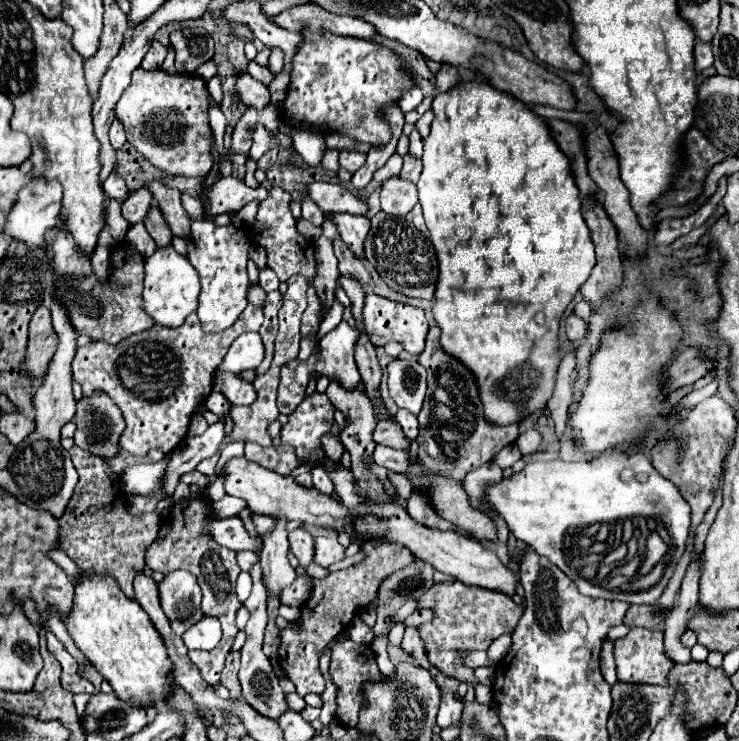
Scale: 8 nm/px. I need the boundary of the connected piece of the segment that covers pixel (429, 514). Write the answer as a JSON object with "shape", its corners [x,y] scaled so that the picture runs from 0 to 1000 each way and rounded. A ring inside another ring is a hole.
{"shape":[[[562,661],[553,672],[553,683],[551,683],[551,691],[553,696],[578,710],[578,713],[586,713],[586,715],[618,715],[616,710],[610,710],[610,704],[594,699],[589,691],[586,691],[586,683],[578,677],[578,672],[572,672],[572,667],[567,661]]]}

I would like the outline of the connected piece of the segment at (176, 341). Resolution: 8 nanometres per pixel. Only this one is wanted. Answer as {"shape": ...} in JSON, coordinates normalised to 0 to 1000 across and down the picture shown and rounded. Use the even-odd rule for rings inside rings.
{"shape":[[[337,410],[321,435],[299,451],[277,451],[261,421],[242,443],[207,437],[202,445],[169,456],[158,467],[126,459],[118,467],[104,470],[99,483],[99,510],[110,516],[112,532],[126,532],[126,526],[134,524],[164,551],[172,570],[164,588],[166,607],[180,615],[196,615],[204,605],[229,613],[253,586],[253,572],[264,551],[283,534],[291,494],[302,489],[313,462],[329,448],[350,445],[353,437],[353,413]]]}

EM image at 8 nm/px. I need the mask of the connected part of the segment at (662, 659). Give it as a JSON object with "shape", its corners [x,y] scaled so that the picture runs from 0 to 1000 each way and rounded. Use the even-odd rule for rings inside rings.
{"shape":[[[854,848],[851,856],[832,866],[832,896],[835,896],[835,915],[848,923],[859,920],[878,920],[889,926],[903,926],[903,910],[908,904],[905,888],[897,877],[897,856],[881,853],[873,848]]]}

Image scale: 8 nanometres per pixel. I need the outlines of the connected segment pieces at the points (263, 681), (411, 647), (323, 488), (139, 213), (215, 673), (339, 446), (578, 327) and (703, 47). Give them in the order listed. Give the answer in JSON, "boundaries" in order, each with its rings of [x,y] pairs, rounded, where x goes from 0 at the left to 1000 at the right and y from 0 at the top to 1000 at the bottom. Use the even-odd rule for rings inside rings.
{"boundaries":[[[[350,756],[342,761],[342,767],[337,769],[340,775],[340,783],[342,783],[342,796],[340,796],[340,804],[332,810],[332,821],[337,823],[337,837],[334,837],[334,845],[332,845],[332,856],[334,856],[334,864],[326,874],[326,904],[323,904],[323,920],[326,920],[326,928],[329,928],[329,945],[345,955],[353,966],[359,969],[367,969],[367,972],[375,972],[378,964],[386,964],[388,961],[388,945],[386,945],[386,937],[378,926],[378,918],[375,912],[369,910],[367,904],[367,896],[364,896],[364,888],[356,883],[353,872],[356,872],[356,853],[359,853],[359,845],[361,845],[361,818],[359,818],[359,807],[361,807],[361,799],[359,799],[359,791],[353,788],[353,764],[350,764]]],[[[551,846],[548,849],[543,877],[548,883],[555,883],[560,892],[572,901],[579,904],[583,900],[564,846]]],[[[429,629],[429,632],[424,632],[421,640],[424,640],[424,656],[426,656],[432,664],[437,664],[437,667],[451,667],[451,650],[448,650],[448,645],[445,645],[445,640],[442,640],[440,632]]],[[[188,254],[164,275],[164,289],[175,302],[191,300],[196,294],[199,283],[204,281],[204,273],[207,273],[204,259],[199,254]]],[[[269,669],[264,675],[256,672],[256,675],[245,677],[242,683],[234,683],[234,691],[231,691],[231,699],[229,699],[231,718],[229,718],[229,723],[223,729],[207,731],[199,740],[196,761],[204,769],[221,772],[221,775],[234,772],[234,769],[256,769],[258,775],[267,777],[269,794],[275,799],[275,818],[272,818],[275,829],[277,831],[291,831],[299,839],[302,858],[299,858],[299,866],[283,880],[277,880],[277,877],[256,877],[256,888],[269,901],[275,918],[280,923],[291,926],[296,920],[299,904],[304,901],[304,885],[313,877],[313,869],[315,869],[315,864],[321,858],[318,829],[326,821],[326,812],[321,810],[321,802],[318,802],[318,783],[321,783],[326,767],[321,761],[321,750],[318,750],[315,742],[296,737],[283,721],[275,721],[275,713],[277,713],[277,707],[286,699],[288,699],[286,683],[280,680],[280,675],[275,669]]],[[[442,583],[437,591],[434,591],[434,599],[437,599],[437,610],[442,613],[442,618],[459,623],[461,621],[461,613],[464,613],[464,596],[459,591],[459,586],[451,586],[451,583]]],[[[770,424],[765,432],[765,445],[767,445],[767,456],[792,456],[794,437],[778,424]]],[[[943,57],[940,59],[940,92],[943,92],[943,97],[959,92],[962,86],[965,86],[962,59],[959,57]]]]}

